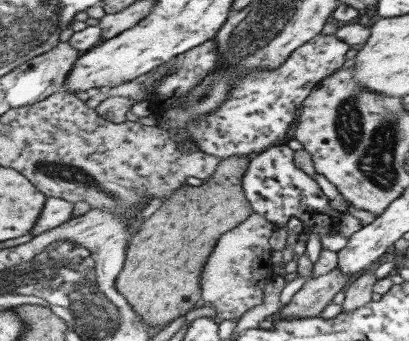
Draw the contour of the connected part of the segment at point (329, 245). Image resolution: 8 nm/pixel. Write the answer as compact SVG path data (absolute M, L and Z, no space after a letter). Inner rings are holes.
M286 144L269 146L248 160L247 170L241 177L241 186L252 212L275 224L275 228L280 228L291 217L295 217L301 221L307 235L319 233L321 249L331 250L337 254L346 246L347 239L340 236L337 228L343 212L332 209L315 180L293 164L292 153Z

